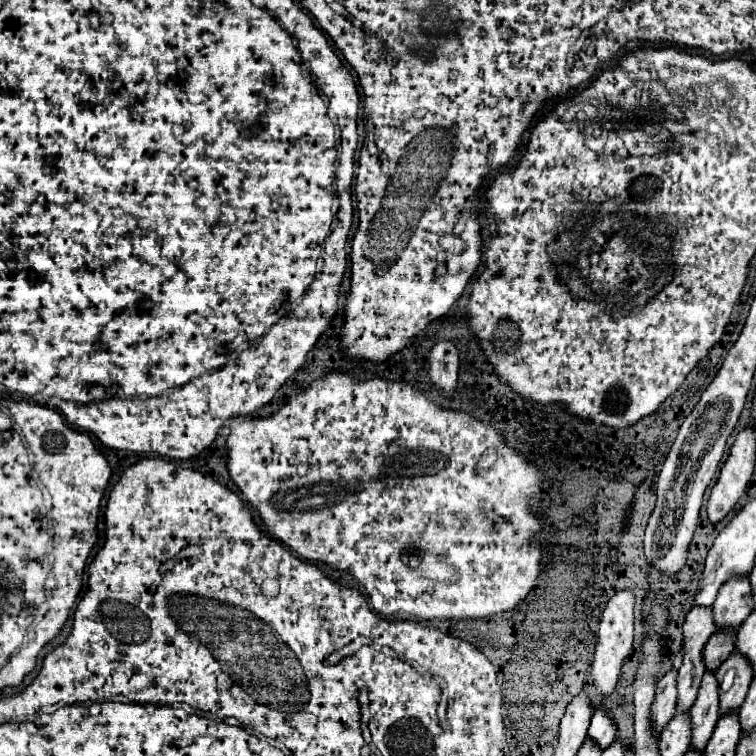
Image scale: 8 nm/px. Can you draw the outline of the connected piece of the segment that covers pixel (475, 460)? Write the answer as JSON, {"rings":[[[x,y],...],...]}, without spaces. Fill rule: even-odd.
{"rings":[[[332,372],[328,374],[324,380],[316,380],[312,386],[308,386],[304,392],[296,394],[290,398],[290,402],[286,406],[282,406],[274,416],[270,418],[254,418],[254,420],[232,420],[230,424],[230,434],[226,438],[226,444],[228,444],[228,470],[230,470],[230,476],[234,480],[234,484],[242,490],[246,502],[258,510],[258,516],[262,518],[264,522],[264,528],[270,536],[276,536],[284,546],[288,546],[290,550],[296,552],[296,556],[304,558],[304,560],[312,560],[312,562],[324,562],[328,566],[332,566],[334,570],[340,570],[340,572],[346,572],[350,574],[356,582],[360,582],[366,590],[366,594],[370,596],[372,600],[372,606],[376,612],[384,614],[384,616],[418,616],[418,618],[424,618],[424,620],[430,620],[430,618],[486,618],[490,614],[498,614],[498,612],[508,612],[512,610],[520,600],[526,598],[526,594],[532,590],[534,582],[536,582],[536,576],[538,576],[538,562],[540,562],[540,542],[538,542],[538,536],[540,536],[540,518],[534,514],[534,508],[536,508],[536,502],[540,502],[540,480],[542,480],[542,472],[536,468],[536,464],[528,462],[528,458],[524,458],[522,454],[518,454],[516,450],[510,450],[500,434],[496,430],[490,430],[486,428],[482,422],[474,420],[472,416],[468,414],[460,414],[460,412],[454,412],[454,410],[444,410],[440,406],[436,406],[434,402],[430,402],[422,392],[414,390],[410,384],[406,382],[390,382],[390,380],[380,380],[380,378],[372,378],[372,380],[366,380],[366,382],[358,382],[354,380],[352,376],[348,374],[340,374],[340,372]]]}

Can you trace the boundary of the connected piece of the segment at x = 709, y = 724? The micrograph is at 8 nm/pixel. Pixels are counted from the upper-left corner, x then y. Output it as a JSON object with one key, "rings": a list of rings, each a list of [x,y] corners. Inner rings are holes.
{"rings":[[[706,672],[702,678],[698,698],[690,708],[690,722],[692,722],[690,748],[696,752],[704,752],[718,722],[718,684],[714,684],[712,672]]]}

